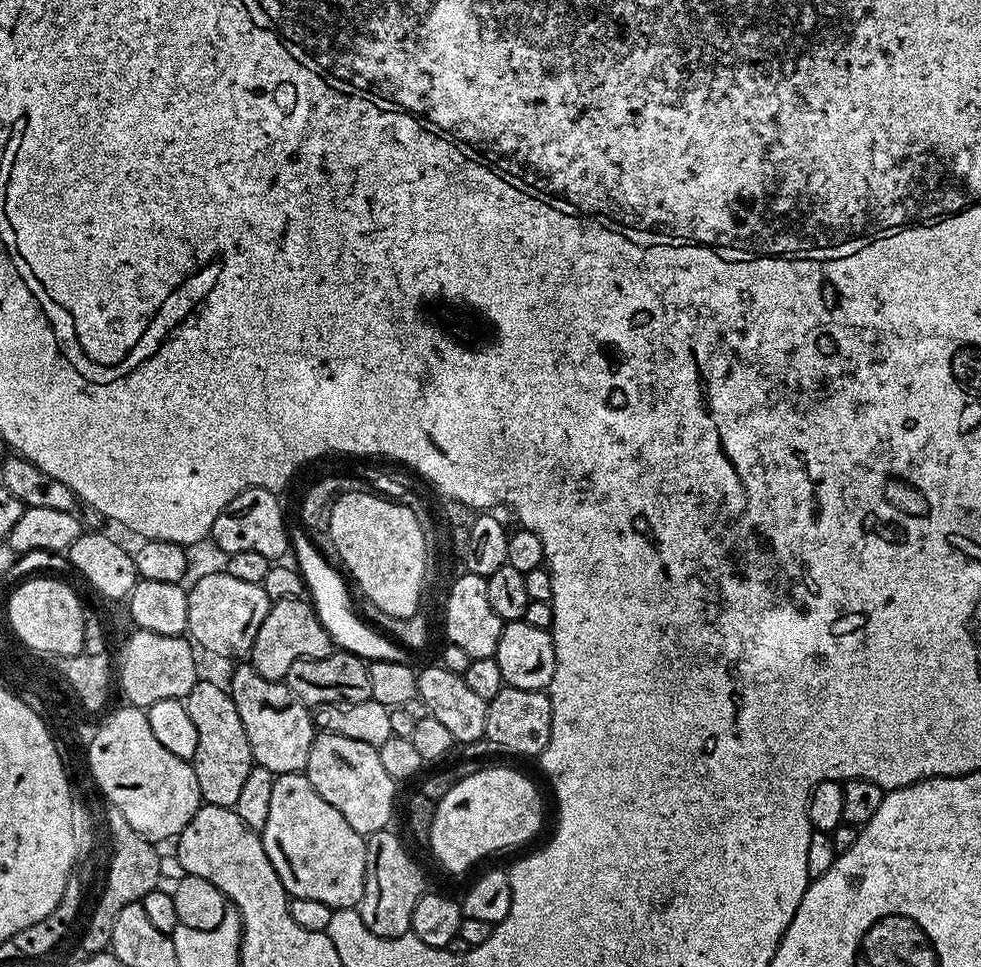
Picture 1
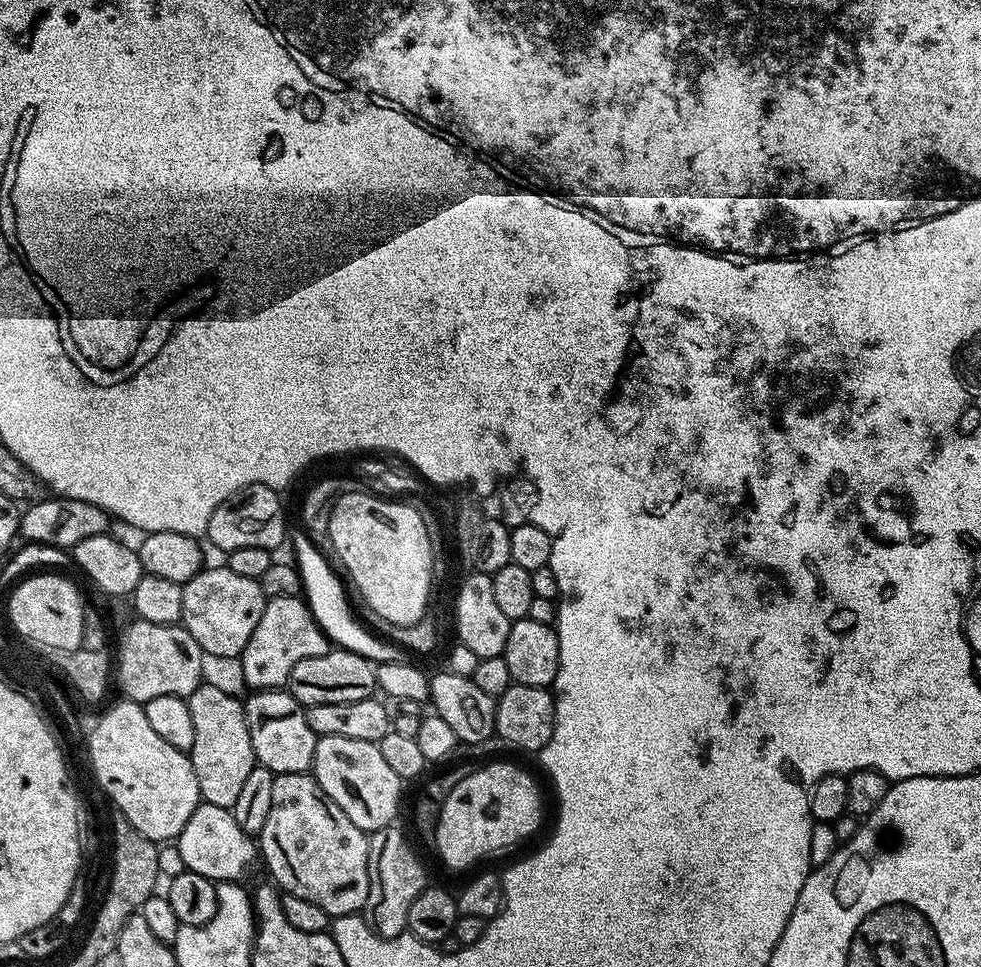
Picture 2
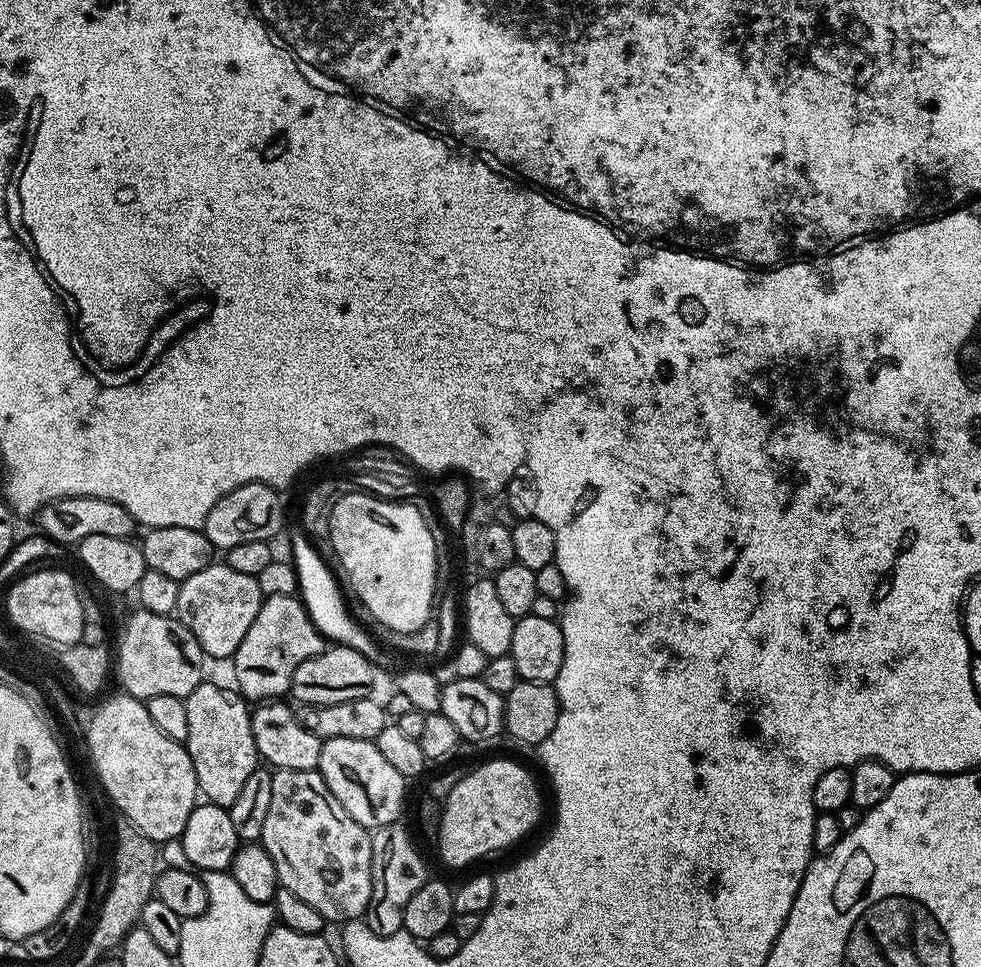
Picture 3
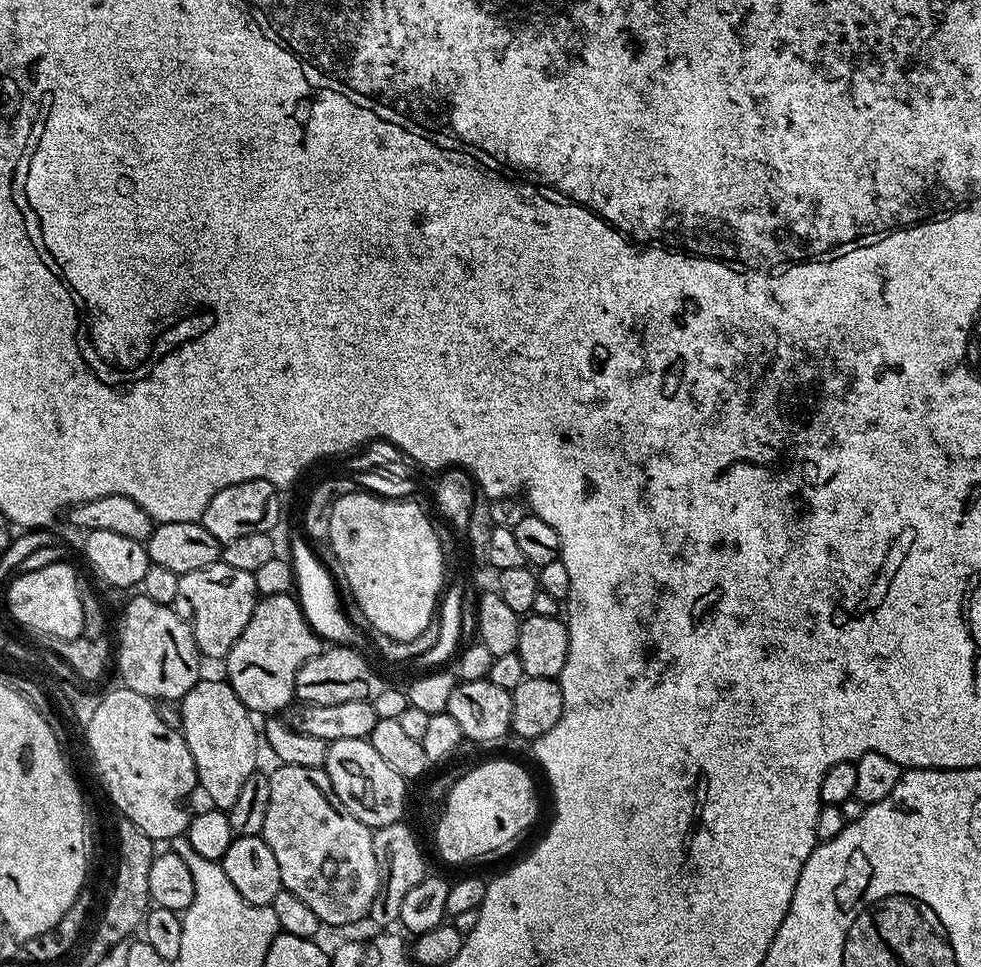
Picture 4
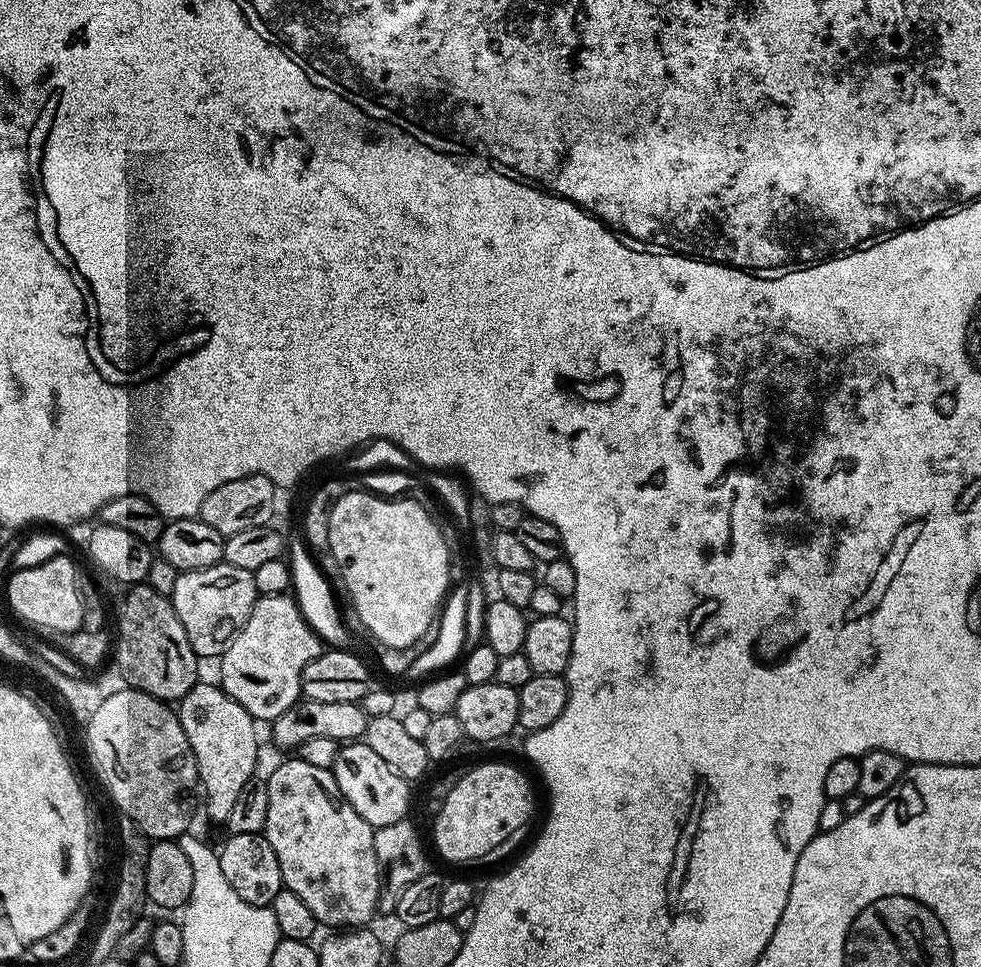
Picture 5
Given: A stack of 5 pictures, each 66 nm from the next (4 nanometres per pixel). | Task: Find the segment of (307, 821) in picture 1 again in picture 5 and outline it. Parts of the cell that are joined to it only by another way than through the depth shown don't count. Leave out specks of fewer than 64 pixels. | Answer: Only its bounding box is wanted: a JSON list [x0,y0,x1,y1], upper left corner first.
[263,758,382,929]

